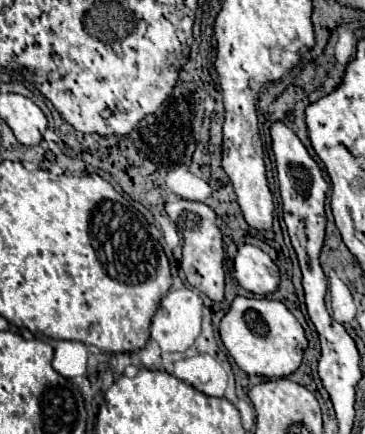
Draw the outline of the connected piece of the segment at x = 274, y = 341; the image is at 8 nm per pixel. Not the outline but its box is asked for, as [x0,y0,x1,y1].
[220,297,308,377]

